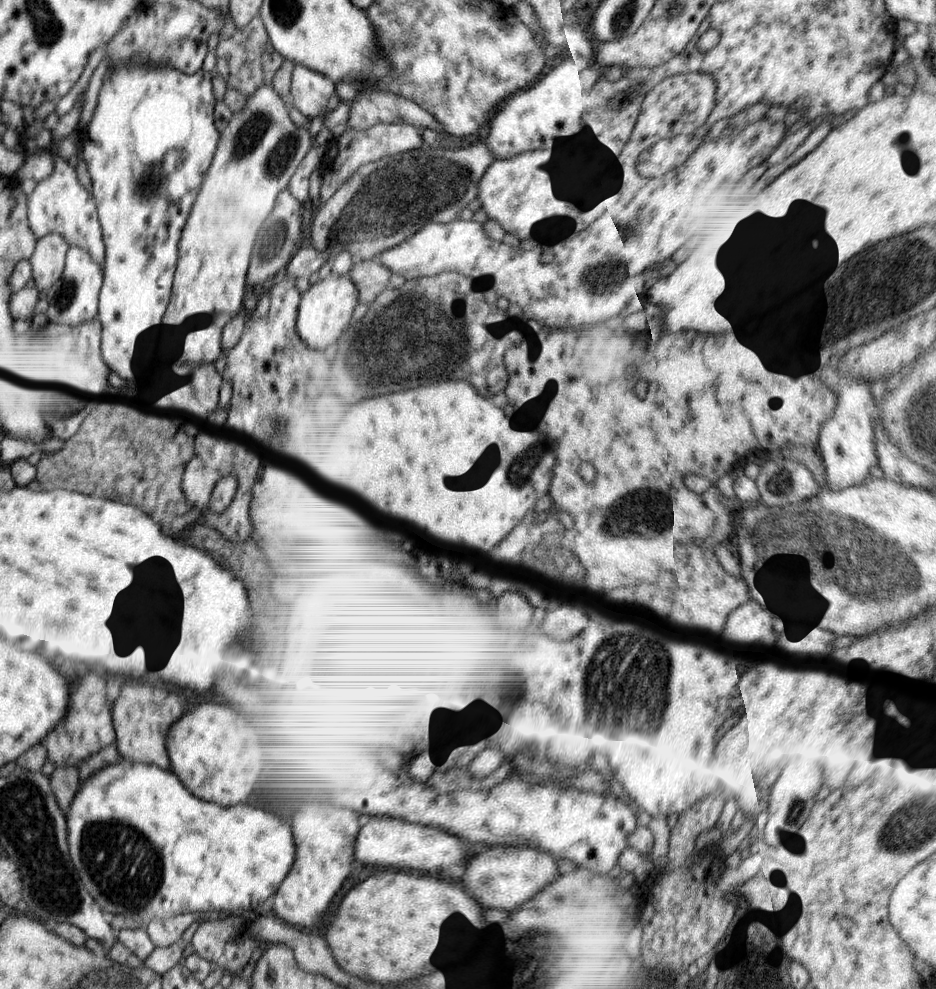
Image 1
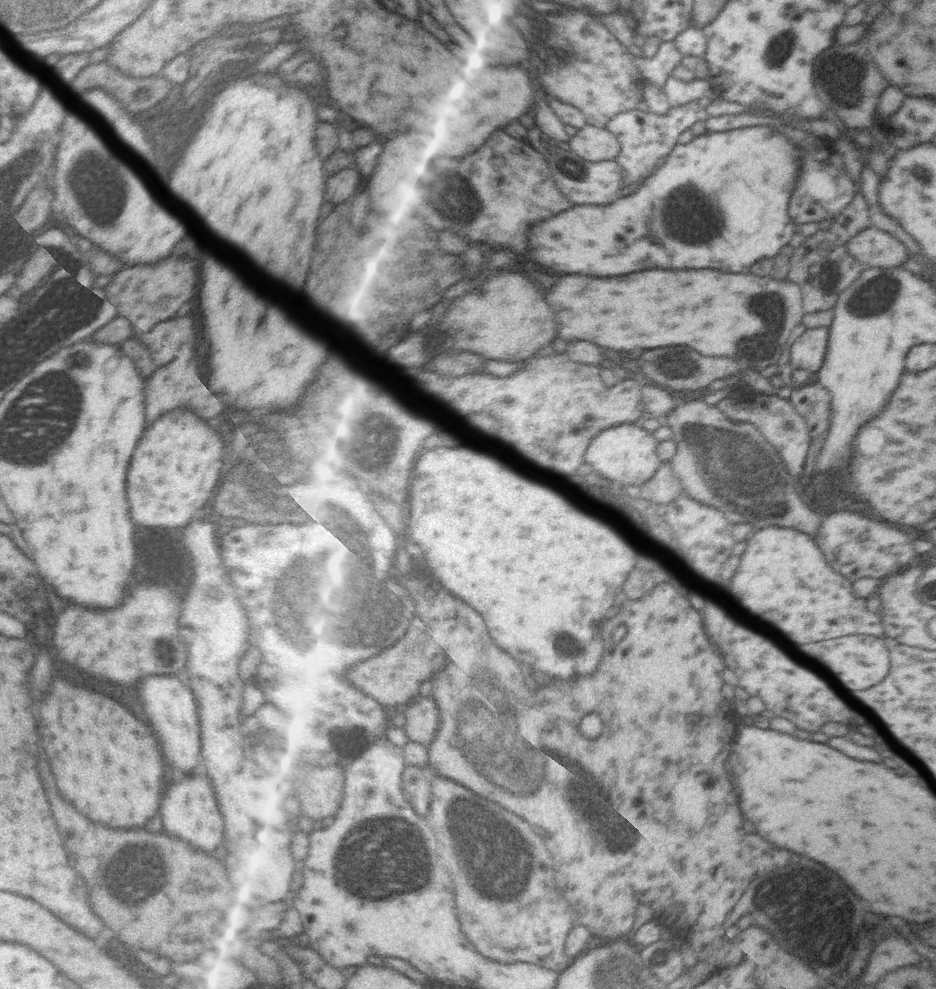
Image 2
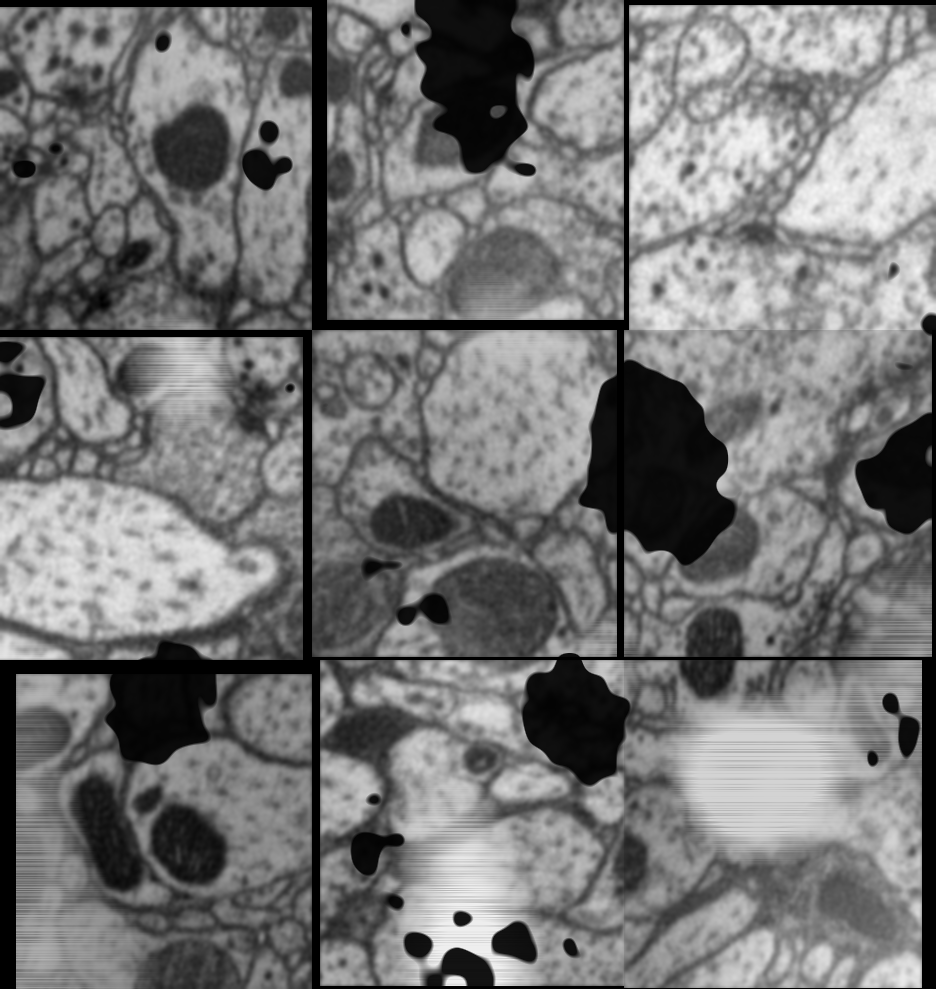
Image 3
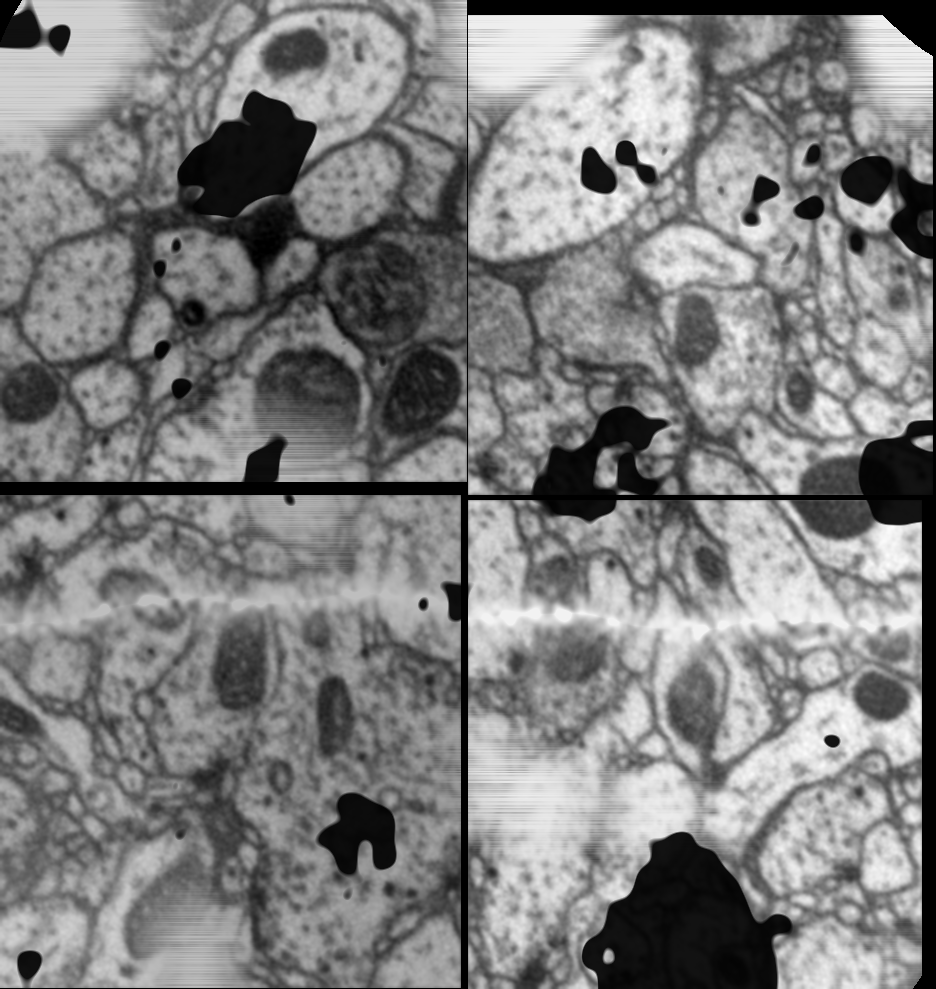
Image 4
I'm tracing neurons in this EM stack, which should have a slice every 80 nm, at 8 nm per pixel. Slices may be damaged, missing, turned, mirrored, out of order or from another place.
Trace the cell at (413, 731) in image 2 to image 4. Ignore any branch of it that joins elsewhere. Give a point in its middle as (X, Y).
(263, 556)

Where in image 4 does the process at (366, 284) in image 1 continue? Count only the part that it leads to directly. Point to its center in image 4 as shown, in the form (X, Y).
(636, 656)

